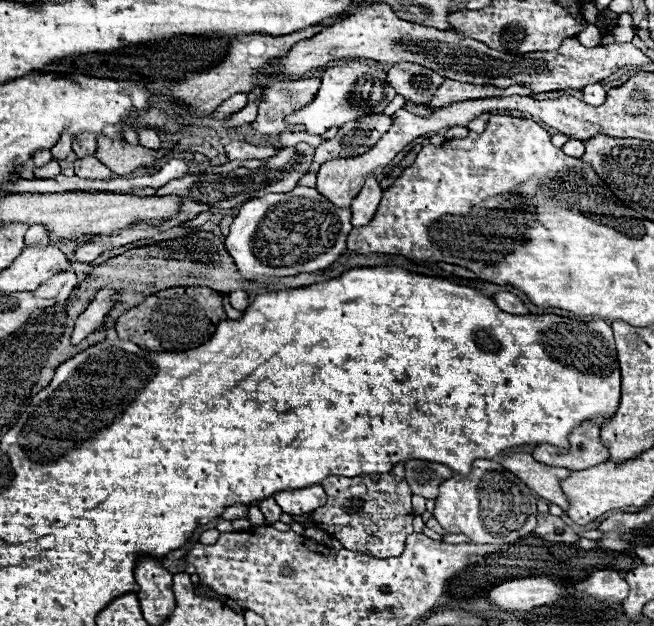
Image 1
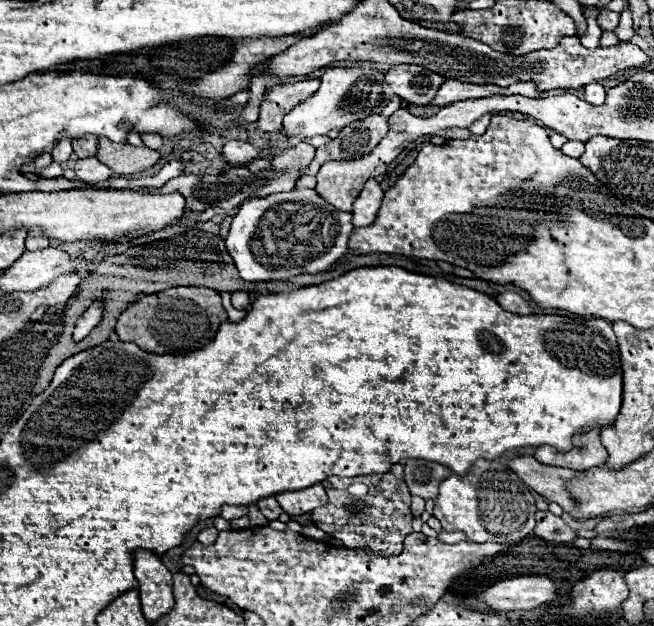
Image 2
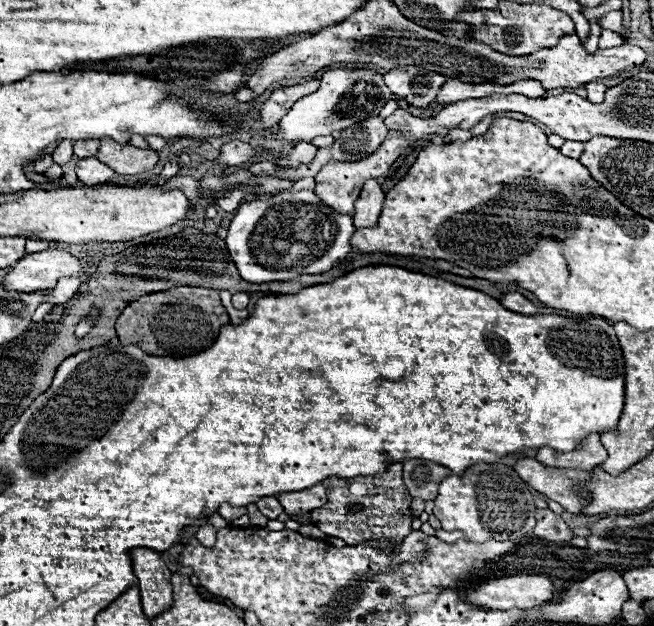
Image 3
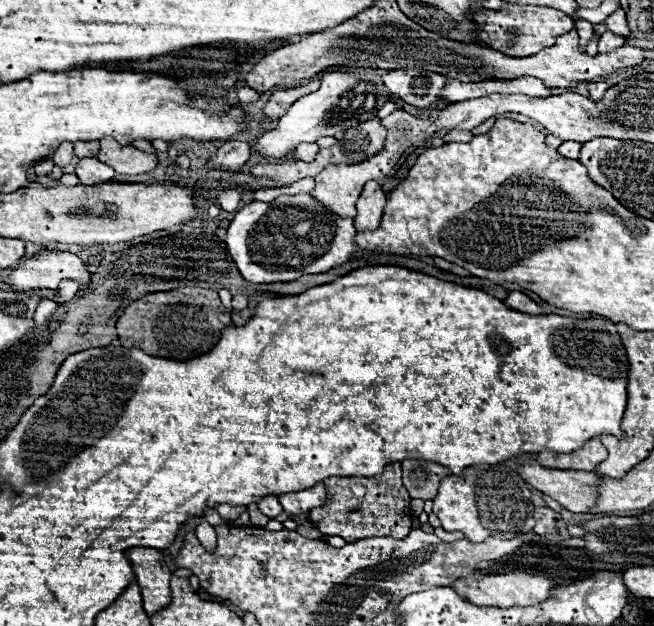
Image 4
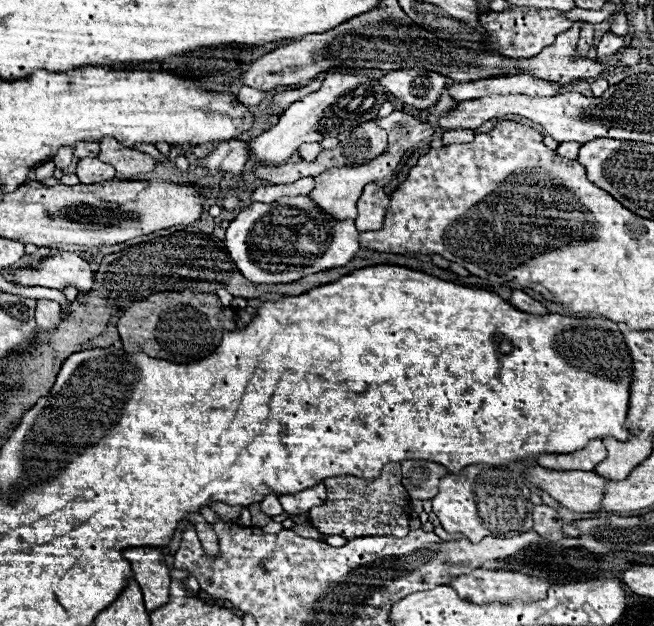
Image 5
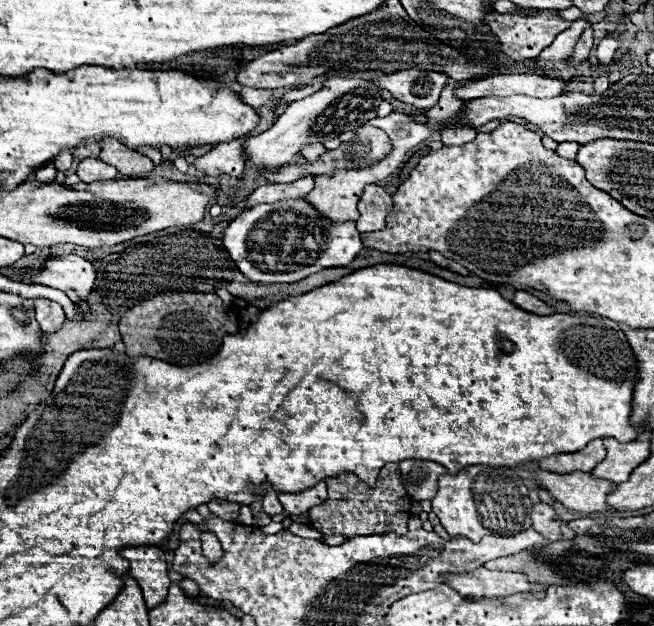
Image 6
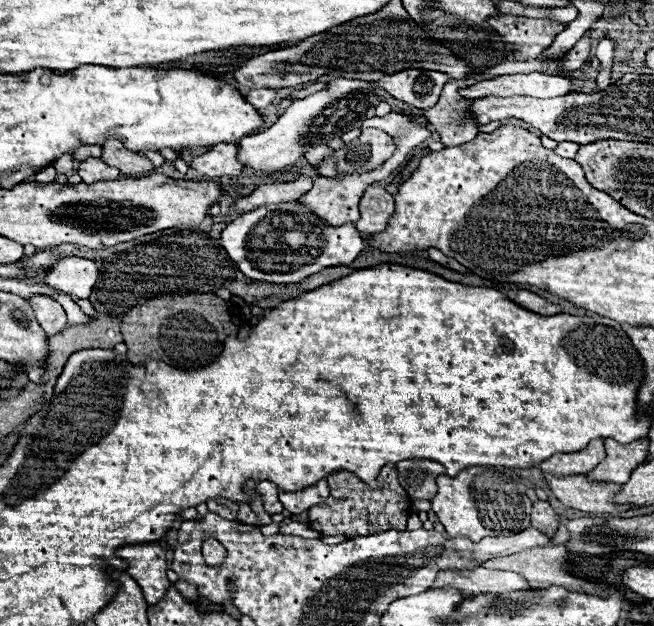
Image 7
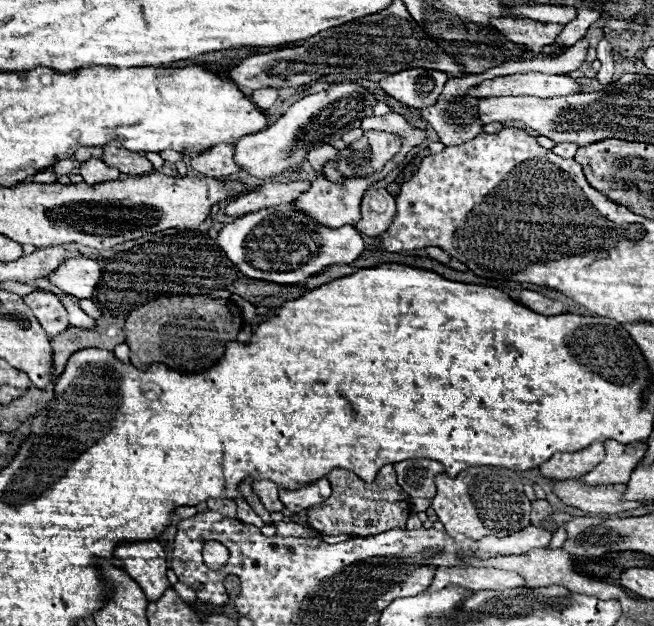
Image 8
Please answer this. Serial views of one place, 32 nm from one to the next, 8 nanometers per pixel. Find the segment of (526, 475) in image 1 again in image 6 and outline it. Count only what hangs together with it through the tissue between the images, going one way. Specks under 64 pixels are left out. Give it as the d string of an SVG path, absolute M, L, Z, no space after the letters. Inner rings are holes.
M536 470L536 482L546 488L558 502L576 512L606 512L606 494L612 484L604 478L596 478L590 472L556 474L548 470Z

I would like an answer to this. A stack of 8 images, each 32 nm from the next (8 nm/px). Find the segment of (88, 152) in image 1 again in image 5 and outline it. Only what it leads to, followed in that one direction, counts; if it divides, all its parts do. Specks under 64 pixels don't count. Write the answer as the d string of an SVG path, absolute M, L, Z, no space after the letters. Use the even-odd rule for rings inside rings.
M78 142L74 146L74 156L76 158L96 158L98 152L100 152L98 142Z

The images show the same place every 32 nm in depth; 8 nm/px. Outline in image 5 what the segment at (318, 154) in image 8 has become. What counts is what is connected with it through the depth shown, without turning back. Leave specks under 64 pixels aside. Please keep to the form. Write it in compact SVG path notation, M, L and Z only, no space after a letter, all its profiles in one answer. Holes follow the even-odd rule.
M316 142L298 148L298 156L300 156L302 160L306 160L306 162L312 162L320 152L322 152L322 148L320 148L320 144L316 144Z

